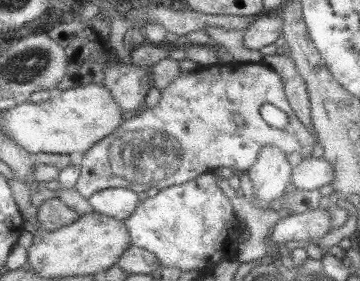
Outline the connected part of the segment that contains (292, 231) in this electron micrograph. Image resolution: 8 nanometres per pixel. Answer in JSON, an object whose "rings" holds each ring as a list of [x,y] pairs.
{"rings":[[[318,207],[306,213],[284,215],[270,233],[270,241],[266,241],[267,253],[271,254],[273,247],[280,248],[289,241],[309,242],[312,238],[323,238],[331,232],[331,213],[329,208],[326,210]]]}

